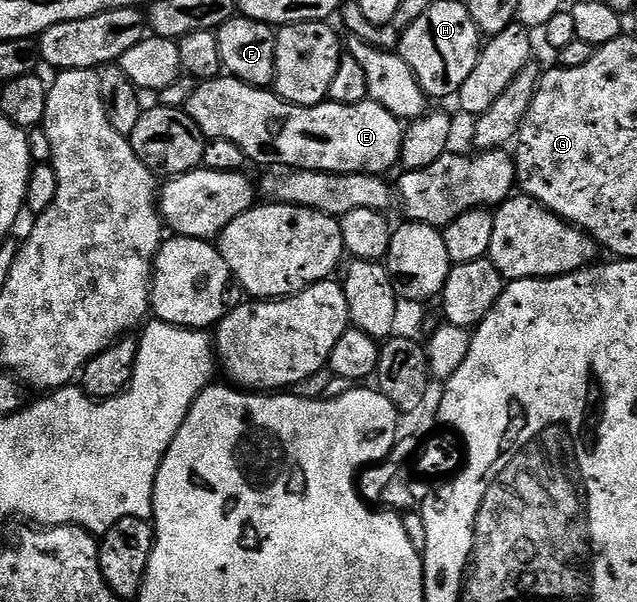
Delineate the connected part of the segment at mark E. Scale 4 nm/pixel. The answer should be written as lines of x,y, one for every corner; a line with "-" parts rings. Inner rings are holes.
222,75
220,77
212,77
210,81
203,81
198,84
197,89
191,95
191,99
188,103
183,106
185,112
191,115
191,119
195,119
195,123
199,127
199,131
201,134
206,137
209,141
226,141
227,143
235,143
238,145
246,155
246,158
250,162
253,161
257,165
281,165
277,167
284,167
286,170
289,171
296,171
299,169
310,169
311,171
315,171
316,173
372,173
374,175
385,175
388,174
388,169
392,167
392,165
396,166
398,162
401,160
401,148
403,147
403,135
405,134
405,125
403,124
400,117
396,117
395,115
391,115
391,111
387,111
387,107
383,107
379,103
375,103
374,101
366,100
363,103
359,103
358,105
340,105
339,103
335,103
331,100
324,100
321,102
320,105
293,105
289,101
285,101
283,98
278,97
276,92
270,91
268,88
264,89
257,89
253,85
248,85
247,83
243,83
239,79
235,79
234,77
230,77
228,75

